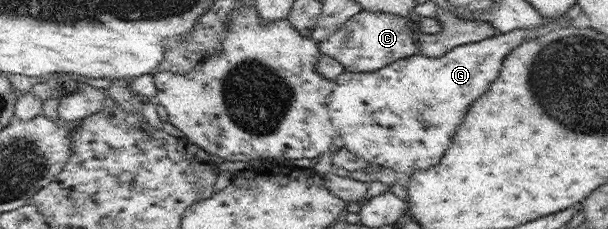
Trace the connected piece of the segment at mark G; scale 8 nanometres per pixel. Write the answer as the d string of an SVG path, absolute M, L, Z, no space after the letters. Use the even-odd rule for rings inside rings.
M560 19L548 21L540 30L499 33L478 43L462 44L439 57L412 55L388 64L374 73L345 71L335 82L328 105L331 123L336 134L340 134L344 141L343 148L364 158L370 165L393 168L409 175L415 170L428 170L431 166L438 165L452 144L454 132L458 130L458 124L466 116L468 108L490 89L509 53L520 44L567 24L566 19Z

